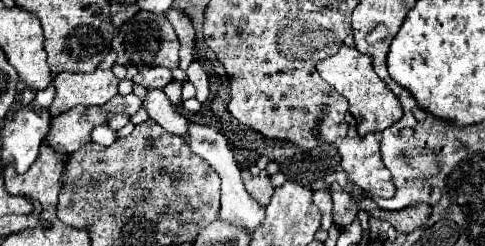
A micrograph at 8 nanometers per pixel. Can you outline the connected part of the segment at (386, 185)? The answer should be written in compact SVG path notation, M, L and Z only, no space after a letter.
M348 113L346 123L350 125L348 135L338 145L338 153L342 157L342 169L348 175L348 181L358 185L370 195L378 195L390 199L396 191L390 171L384 167L380 157L380 145L376 135L358 137L356 121Z

